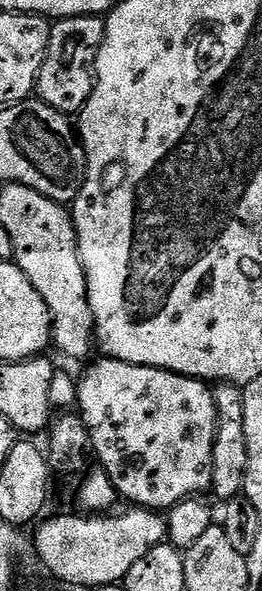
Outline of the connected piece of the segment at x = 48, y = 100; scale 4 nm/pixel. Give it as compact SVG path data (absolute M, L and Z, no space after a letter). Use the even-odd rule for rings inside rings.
M66 16L49 29L49 49L37 75L36 95L57 112L77 114L93 93L97 55L105 41L101 16Z

